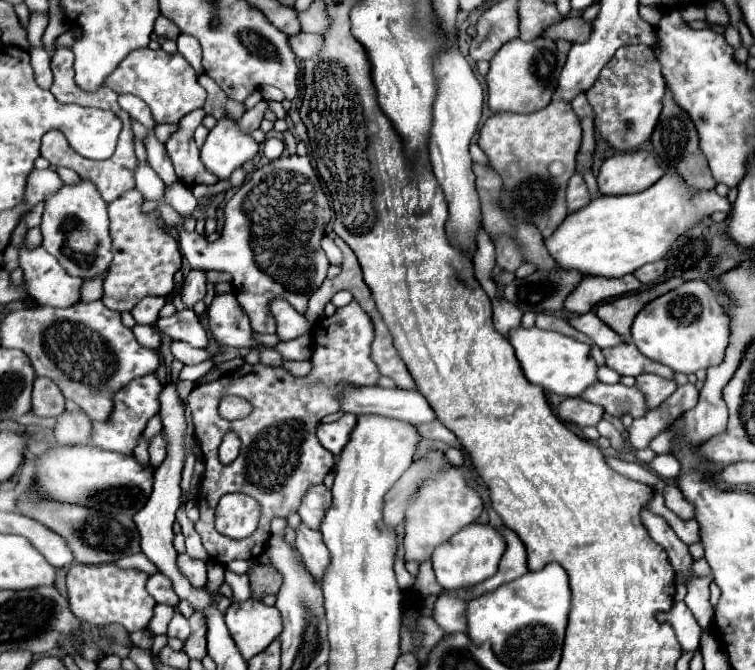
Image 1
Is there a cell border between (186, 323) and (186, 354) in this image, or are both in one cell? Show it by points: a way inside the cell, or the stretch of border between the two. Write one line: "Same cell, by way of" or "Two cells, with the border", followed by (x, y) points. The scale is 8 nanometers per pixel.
Two cells, with the border (173, 341), (187, 342), (188, 344), (195, 346), (196, 348), (206, 349)

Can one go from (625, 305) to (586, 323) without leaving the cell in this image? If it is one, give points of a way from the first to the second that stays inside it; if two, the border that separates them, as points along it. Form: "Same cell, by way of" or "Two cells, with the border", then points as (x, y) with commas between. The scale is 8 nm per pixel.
Two cells, with the border (594, 310), (598, 318), (612, 328), (616, 334), (619, 334), (623, 341)

